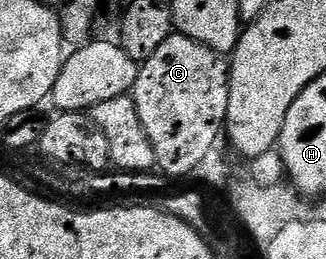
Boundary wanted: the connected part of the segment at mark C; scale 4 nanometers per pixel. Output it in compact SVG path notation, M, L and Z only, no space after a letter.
M176 32L163 40L151 60L140 63L131 97L143 120L143 132L155 148L158 171L173 178L190 177L211 146L219 142L227 116L229 67L222 55Z

